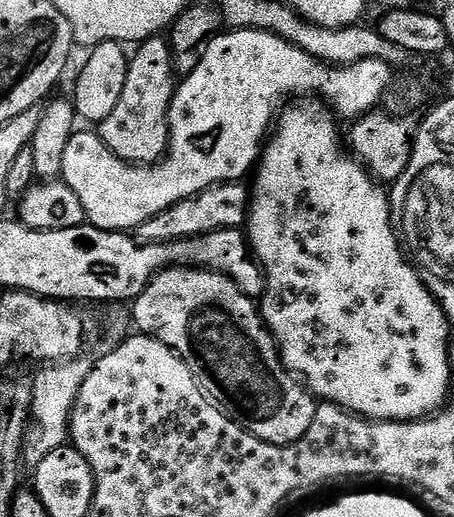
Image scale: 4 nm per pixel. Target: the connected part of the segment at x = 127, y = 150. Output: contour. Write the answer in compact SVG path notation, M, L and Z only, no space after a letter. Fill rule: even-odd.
M164 36L147 38L131 55L122 96L114 104L114 112L98 124L98 133L106 148L122 160L133 164L156 164L169 153L168 113L176 94L178 75L172 68L172 47Z

